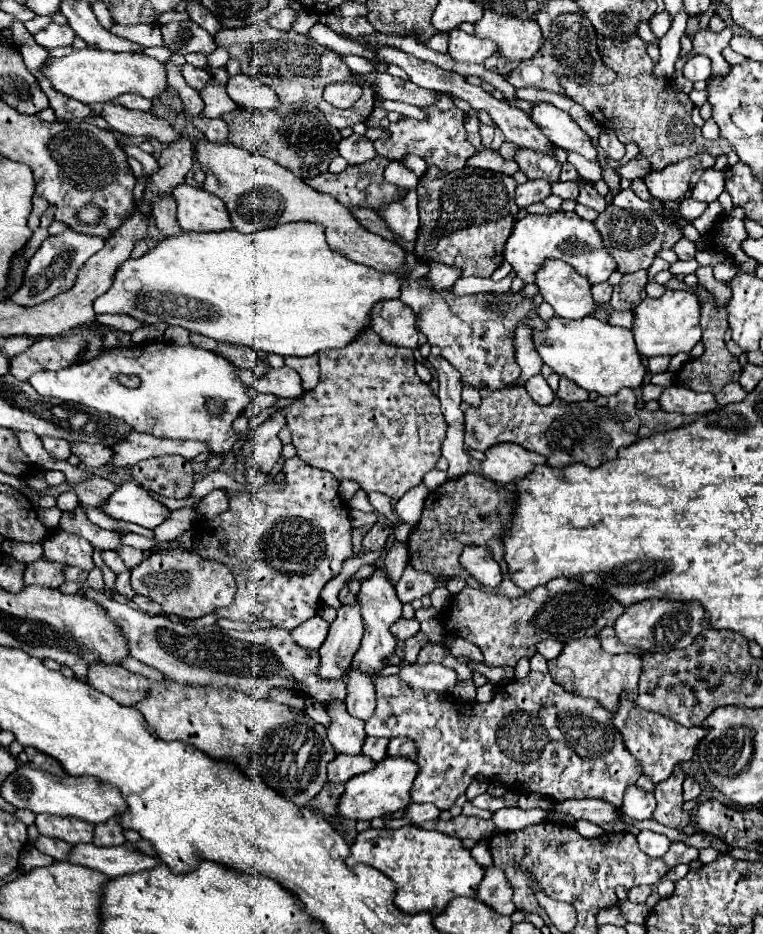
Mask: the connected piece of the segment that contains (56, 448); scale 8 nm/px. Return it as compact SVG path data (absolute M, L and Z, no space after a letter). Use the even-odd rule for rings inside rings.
M44 437L44 449L54 457L54 459L62 459L66 461L72 451L70 451L70 443L68 441L60 441L60 439L52 439L52 437Z

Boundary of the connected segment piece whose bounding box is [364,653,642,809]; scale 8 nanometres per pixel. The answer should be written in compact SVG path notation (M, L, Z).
M536 653L530 659L530 673L524 679L500 683L494 687L494 697L488 703L454 703L438 691L416 691L408 683L400 683L398 675L378 677L374 681L378 707L366 721L364 731L372 737L408 737L420 747L416 761L420 775L412 787L414 803L434 803L438 809L450 809L476 777L498 781L510 789L540 795L564 795L550 799L582 799L600 797L620 807L628 785L634 785L642 775L640 763L624 747L620 731L612 727L612 713L596 699L584 699L564 691L552 681L548 661Z

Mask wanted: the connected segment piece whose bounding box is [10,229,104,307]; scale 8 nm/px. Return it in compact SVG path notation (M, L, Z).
M66 229L60 235L50 235L40 245L40 249L34 253L34 257L30 259L26 275L24 275L24 283L10 299L18 305L32 307L32 305L38 305L42 301L48 301L48 299L64 293L66 289L70 289L74 285L76 275L78 275L80 267L86 263L86 259L92 257L102 247L104 247L104 239L90 237L90 235L78 235L72 229Z

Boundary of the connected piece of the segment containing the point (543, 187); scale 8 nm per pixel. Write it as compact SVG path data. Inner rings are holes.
M544 179L526 181L524 185L516 187L516 205L528 207L532 203L540 203L550 195L550 183Z

